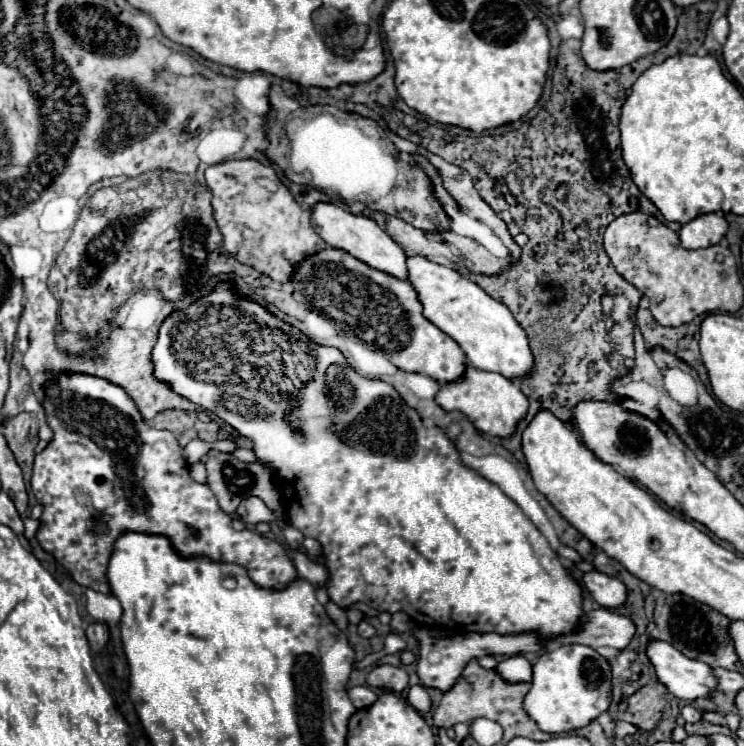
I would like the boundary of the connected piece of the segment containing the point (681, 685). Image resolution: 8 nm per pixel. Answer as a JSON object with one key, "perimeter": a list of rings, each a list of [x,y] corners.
{"perimeter":[[[659,640],[649,642],[647,656],[655,666],[657,678],[679,700],[693,702],[697,698],[713,698],[713,692],[717,690],[717,678],[713,668],[705,662],[691,660],[669,642]]]}

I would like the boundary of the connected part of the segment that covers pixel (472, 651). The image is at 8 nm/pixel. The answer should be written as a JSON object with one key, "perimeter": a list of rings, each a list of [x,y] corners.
{"perimeter":[[[417,628],[415,636],[421,644],[419,650],[419,660],[417,660],[417,676],[421,678],[421,684],[425,688],[437,688],[441,692],[451,690],[451,686],[455,686],[459,674],[463,672],[463,668],[467,666],[469,660],[478,659],[479,664],[485,669],[495,669],[498,662],[493,654],[505,654],[505,656],[513,656],[519,652],[537,652],[539,648],[543,648],[543,644],[539,642],[539,638],[535,634],[517,634],[517,636],[499,636],[499,634],[457,634],[453,638],[431,638],[427,628]]]}

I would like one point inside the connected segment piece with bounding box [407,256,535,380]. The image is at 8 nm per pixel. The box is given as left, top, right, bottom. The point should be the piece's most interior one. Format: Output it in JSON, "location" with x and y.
{"location":[486,331]}

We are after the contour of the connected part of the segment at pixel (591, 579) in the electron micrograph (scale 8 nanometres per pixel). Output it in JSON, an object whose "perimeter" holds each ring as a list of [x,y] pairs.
{"perimeter":[[[595,570],[595,572],[587,572],[583,576],[583,582],[591,592],[591,596],[595,598],[595,602],[603,608],[615,610],[621,608],[623,602],[627,602],[627,586],[613,576]]]}

